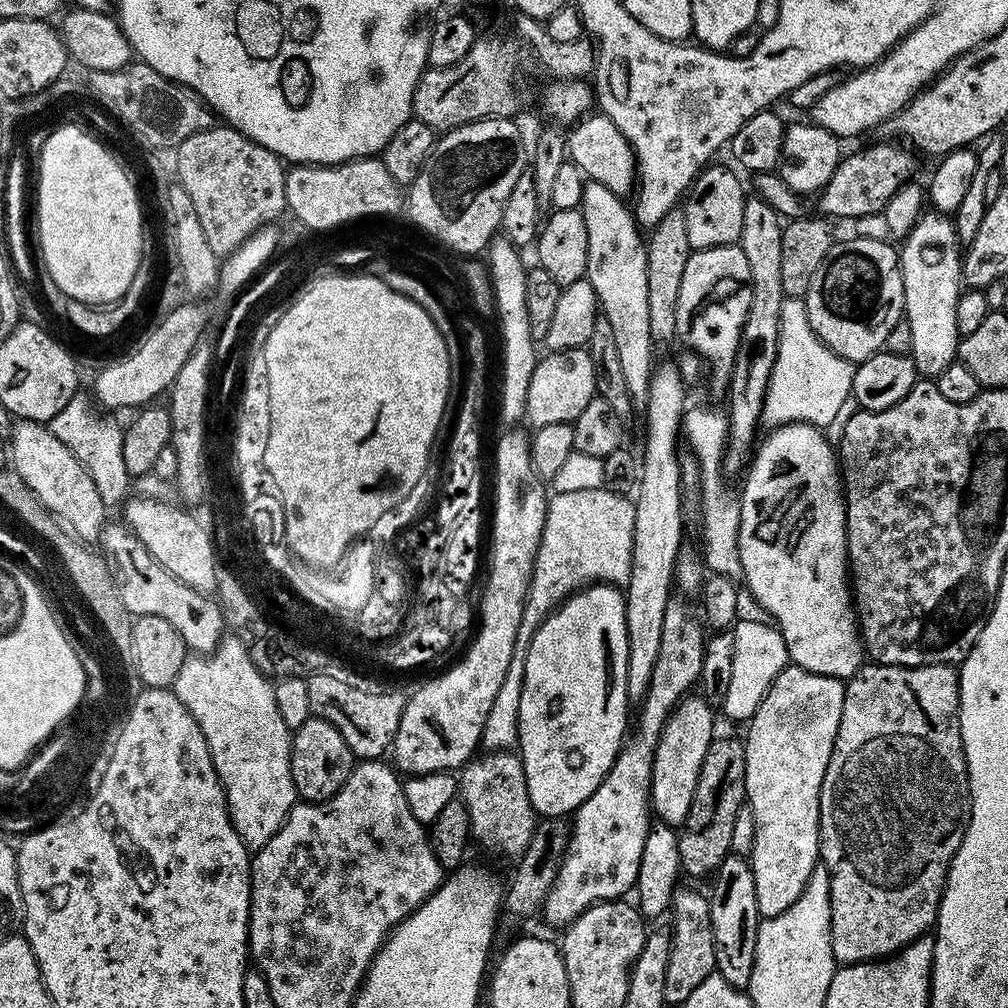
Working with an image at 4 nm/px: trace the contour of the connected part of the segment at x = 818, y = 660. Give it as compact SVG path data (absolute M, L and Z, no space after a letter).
M784 424L780 427L773 427L771 431L768 432L769 436L765 438L764 441L761 439L759 441L758 447L755 449L754 455L751 457L750 463L747 465L746 474L748 477L744 480L744 493L741 494L740 498L738 497L738 505L741 510L741 526L740 533L738 534L738 546L740 547L740 565L739 571L744 571L744 580L748 583L748 588L752 591L752 596L773 616L775 623L778 625L778 629L781 635L784 636L785 645L788 647L788 655L790 657L791 663L797 668L805 668L808 672L817 672L823 676L834 676L837 678L851 678L858 669L862 666L862 641L860 639L860 629L858 627L858 621L854 611L854 597L850 591L850 569L848 562L848 552L847 552L847 510L845 508L845 491L842 487L841 479L841 469L838 463L837 453L834 451L833 445L828 443L828 440L825 436L825 433L821 431L819 427L816 427L812 424Z

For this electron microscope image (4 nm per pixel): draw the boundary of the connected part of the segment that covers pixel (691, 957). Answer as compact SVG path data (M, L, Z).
M677 887L672 896L671 948L669 950L668 965L665 968L665 1005L682 1006L694 989L706 978L716 972L716 959L714 958L714 930L710 922L710 900L696 888Z

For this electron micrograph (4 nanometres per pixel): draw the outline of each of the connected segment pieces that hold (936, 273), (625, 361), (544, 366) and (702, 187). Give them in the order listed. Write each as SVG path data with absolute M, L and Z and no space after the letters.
M928 210L902 240L899 249L900 273L904 283L904 316L914 333L911 358L917 373L934 378L956 360L960 331L956 307L962 291L962 244L956 237L957 225L947 215Z
M593 180L585 181L580 209L583 214L583 221L586 225L587 234L587 270L585 272L585 279L592 286L599 311L603 315L607 322L610 323L610 330L613 331L614 342L617 343L618 359L621 361L622 375L625 376L626 388L630 391L632 405L635 409L642 410L647 407L649 398L649 382L652 380L652 374L654 371L654 363L652 364L652 350L654 350L654 343L651 338L650 332L650 320L648 310L648 280L647 280L647 254L643 237L638 232L640 230L633 213L624 206L625 201L616 196L612 191L606 189L606 186L602 186L601 183L594 182Z
M587 347L549 351L548 357L537 359L536 369L529 382L525 417L533 429L551 424L572 424L596 396L594 366Z
M705 167L704 171L693 180L682 204L686 233L692 250L721 248L727 244L736 244L742 234L746 192L740 185L739 178L730 169L712 167Z

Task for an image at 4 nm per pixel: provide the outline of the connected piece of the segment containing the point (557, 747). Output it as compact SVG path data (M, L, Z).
M594 583L589 587L573 593L555 611L542 622L533 641L530 642L529 653L526 654L524 685L521 690L521 701L518 703L517 730L518 755L520 765L526 778L530 802L537 817L567 817L575 813L598 790L604 781L605 774L612 769L616 755L620 753L622 741L625 739L624 727L628 724L628 708L630 701L626 690L626 658L628 657L628 639L626 638L626 618L624 617L624 592L609 583Z

